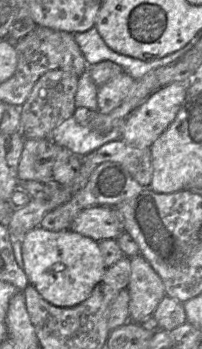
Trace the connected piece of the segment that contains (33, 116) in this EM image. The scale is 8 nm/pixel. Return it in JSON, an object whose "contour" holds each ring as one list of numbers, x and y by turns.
{"contour":[[64,70,48,71,38,79,27,100,20,107,21,134,25,139,49,139,78,157,83,157,121,138,123,125,115,126,108,134,102,135,80,125,73,118,78,82,78,76]]}

